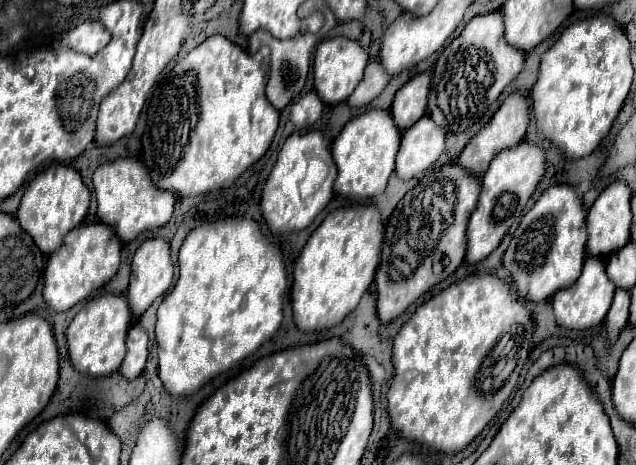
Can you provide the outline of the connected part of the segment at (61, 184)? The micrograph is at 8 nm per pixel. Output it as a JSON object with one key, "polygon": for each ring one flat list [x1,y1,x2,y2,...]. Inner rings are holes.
{"polygon":[[58,164,58,166,50,166,48,170,40,172,30,182,30,186,26,188,22,196,22,204,16,212,16,218,22,224,22,228,30,232,36,246,44,254,50,254,62,246,64,236,70,230,78,228,84,222,88,206,90,206,90,190,84,186,80,174,70,166]]}

